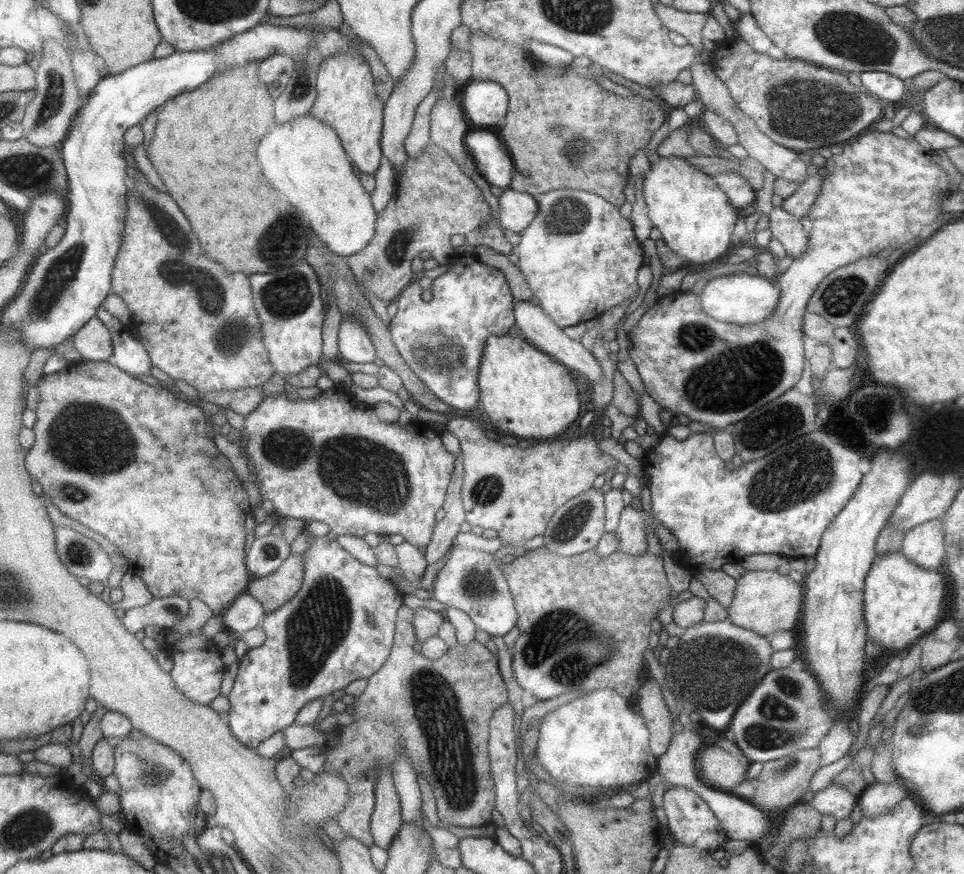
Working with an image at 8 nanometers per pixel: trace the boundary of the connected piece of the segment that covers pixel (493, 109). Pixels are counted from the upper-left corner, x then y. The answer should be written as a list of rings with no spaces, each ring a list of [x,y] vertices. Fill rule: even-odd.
[[[473,81],[462,92],[463,111],[472,124],[494,126],[507,115],[509,95],[498,82]]]

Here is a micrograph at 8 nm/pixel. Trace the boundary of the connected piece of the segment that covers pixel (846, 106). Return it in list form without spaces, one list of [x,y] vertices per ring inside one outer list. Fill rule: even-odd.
[[[740,36],[738,39],[721,42],[709,61],[714,74],[724,82],[737,107],[776,144],[786,146],[794,152],[814,153],[824,146],[830,148],[842,140],[860,134],[882,114],[882,104],[875,97],[864,94],[860,88],[850,84],[845,72],[792,58],[774,60],[766,54],[756,52]]]

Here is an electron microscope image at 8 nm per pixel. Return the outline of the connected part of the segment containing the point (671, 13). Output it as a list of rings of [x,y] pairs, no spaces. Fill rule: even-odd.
[[[660,3],[660,6],[655,7],[655,12],[662,25],[670,32],[682,34],[686,38],[688,44],[696,47],[698,51],[703,50],[701,44],[702,29],[706,21],[712,15],[711,13],[688,13],[676,10],[672,5],[666,6]]]

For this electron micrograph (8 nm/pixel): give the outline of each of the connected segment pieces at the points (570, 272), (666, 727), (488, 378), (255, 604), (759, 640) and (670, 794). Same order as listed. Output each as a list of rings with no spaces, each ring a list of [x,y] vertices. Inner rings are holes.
[[[582,189],[550,190],[535,197],[539,204],[537,215],[521,233],[515,252],[519,258],[517,267],[543,311],[564,329],[599,317],[605,310],[620,303],[636,300],[640,290],[636,275],[644,266],[642,262],[646,254],[636,238],[631,220],[620,213],[619,207],[598,194]]]
[[[648,678],[635,696],[639,701],[641,715],[644,717],[650,733],[651,751],[656,758],[662,756],[673,737],[673,729],[672,714],[666,705],[661,684],[654,678]]]
[[[492,335],[486,339],[481,358],[477,380],[479,399],[490,420],[518,438],[561,438],[566,428],[580,416],[574,377],[562,363],[552,360],[549,354],[522,336]]]
[[[245,590],[232,601],[226,610],[218,614],[218,617],[223,621],[224,630],[231,630],[238,636],[242,636],[252,628],[261,627],[265,612],[261,602]]]
[[[728,618],[724,620],[717,620],[716,622],[699,622],[694,624],[688,629],[680,631],[680,641],[675,648],[671,649],[671,655],[665,664],[665,673],[666,673],[666,684],[670,692],[675,696],[675,700],[678,704],[682,705],[684,710],[688,712],[697,712],[701,716],[701,724],[708,726],[711,729],[722,730],[723,728],[728,727],[732,722],[732,717],[738,707],[744,699],[755,689],[755,686],[771,671],[770,661],[772,653],[775,651],[772,646],[770,646],[769,638],[767,636],[760,636],[752,630],[746,630],[740,626],[735,626],[732,621]]]
[[[684,786],[667,787],[663,795],[663,808],[668,818],[667,827],[675,842],[709,852],[724,846],[727,840],[725,830],[714,812],[694,791]]]

